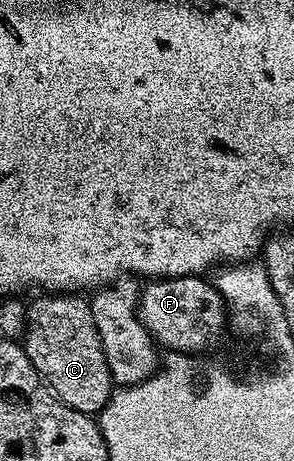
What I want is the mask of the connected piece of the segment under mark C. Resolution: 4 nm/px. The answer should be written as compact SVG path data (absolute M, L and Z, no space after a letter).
M74 292L39 295L34 303L26 306L24 349L28 360L32 360L42 381L61 402L85 414L97 415L108 404L116 383L110 375L108 360L104 360L100 332L96 332L89 301Z

